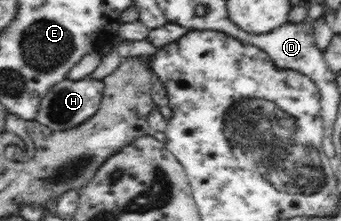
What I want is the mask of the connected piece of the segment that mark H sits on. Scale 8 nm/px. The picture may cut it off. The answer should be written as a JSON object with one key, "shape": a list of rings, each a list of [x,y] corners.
{"shape":[[[62,80],[52,86],[40,102],[36,121],[54,132],[78,128],[100,110],[103,80]]]}

